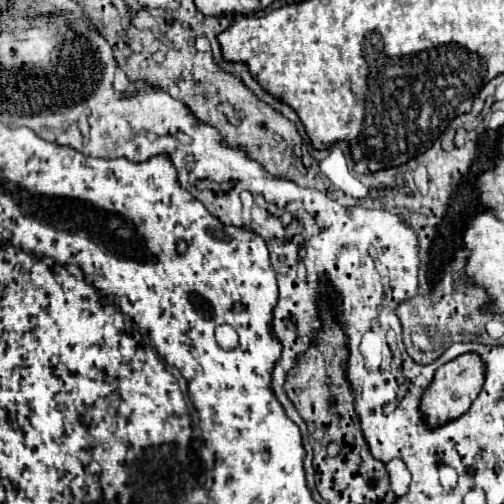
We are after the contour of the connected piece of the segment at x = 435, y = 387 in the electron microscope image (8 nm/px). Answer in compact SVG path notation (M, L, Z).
M463 353L455 357L453 361L445 363L441 369L437 369L433 385L429 385L421 401L421 409L427 415L427 421L431 425L443 425L445 421L451 421L453 417L461 417L461 413L469 409L473 399L483 389L483 381L485 381L485 363L477 353Z

